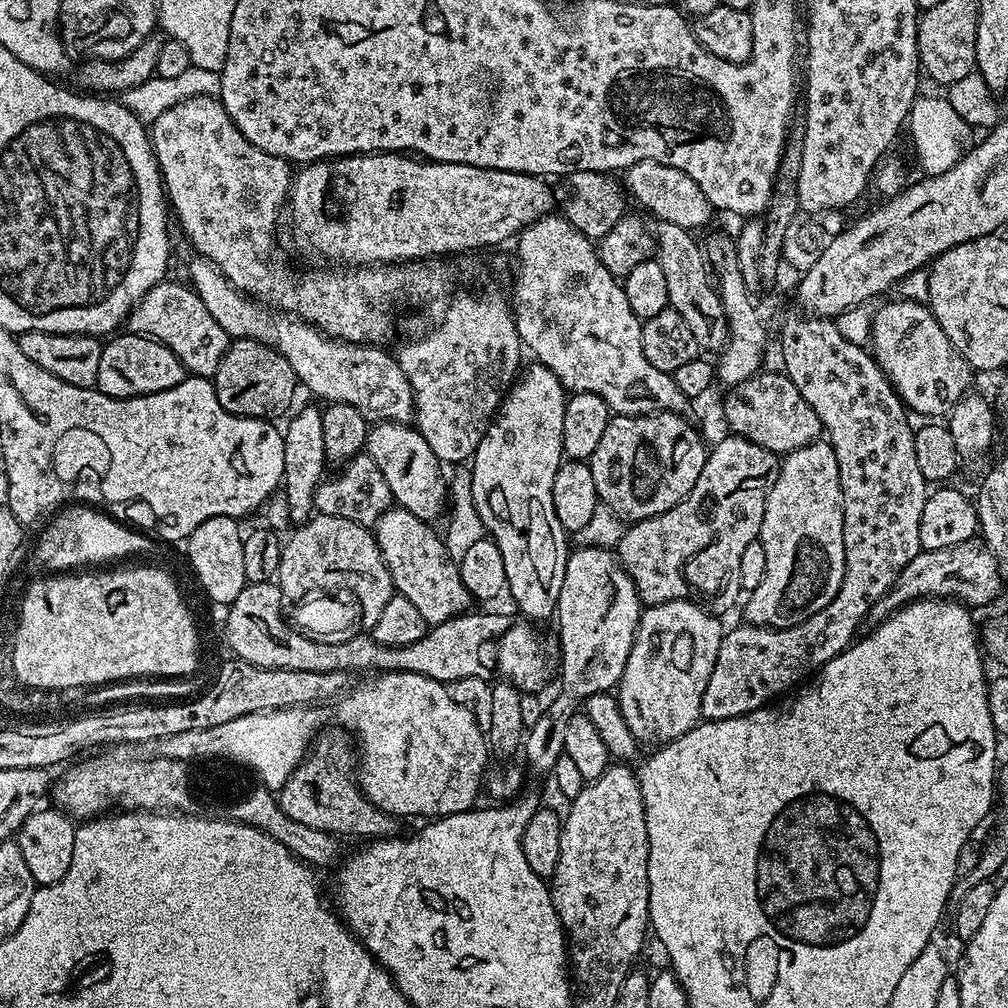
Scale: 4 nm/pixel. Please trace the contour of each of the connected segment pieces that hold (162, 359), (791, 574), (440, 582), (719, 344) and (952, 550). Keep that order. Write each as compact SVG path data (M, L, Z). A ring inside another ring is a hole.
M113 335L104 344L102 362L98 365L96 379L96 388L99 391L125 400L131 396L145 396L162 390L170 390L170 386L178 386L178 382L186 379L182 362L167 346L159 344L150 336L120 335Z
M807 444L798 450L787 453L781 459L780 473L775 482L769 487L764 521L760 527L759 539L766 550L766 574L762 582L752 592L747 593L748 605L744 608L743 619L759 628L789 628L798 622L806 622L842 586L844 577L844 503L840 489L838 474L838 458L830 450L816 451L813 445Z
M393 506L378 518L374 535L390 570L393 589L406 597L430 626L469 611L473 599L466 586L462 586L460 565L447 553L441 533L436 533L429 521L410 514L410 510Z
M656 220L654 224L656 237L655 259L662 266L662 274L666 277L666 294L669 305L690 326L694 333L694 342L705 352L719 353L728 340L728 323L726 310L720 301L720 293L714 287L710 275L710 265L705 257L701 241L696 241L689 229L680 224Z
M975 539L958 542L958 546L946 546L942 550L921 550L898 574L894 586L871 610L873 621L883 622L893 612L921 598L951 598L965 606L988 604L1000 592L1000 563L989 548Z

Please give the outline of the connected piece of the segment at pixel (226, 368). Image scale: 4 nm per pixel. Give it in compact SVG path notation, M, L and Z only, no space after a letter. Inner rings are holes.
M233 339L229 343L226 354L216 371L214 383L218 402L222 402L222 410L235 416L249 416L255 420L275 421L276 416L282 415L284 411L287 413L293 407L291 406L292 399L296 396L296 388L298 389L295 372L286 358L275 348L268 347L254 339Z

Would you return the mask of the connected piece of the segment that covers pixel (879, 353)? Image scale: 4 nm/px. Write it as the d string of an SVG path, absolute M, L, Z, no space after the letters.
M895 299L872 312L870 351L876 357L877 364L888 377L892 387L895 388L896 395L913 413L916 411L918 415L924 416L920 418L947 417L953 406L963 396L969 395L971 388L968 387L972 384L974 370L966 362L966 358L962 358L962 354L958 354L958 350L954 350L950 338L946 338L942 326L938 326L932 309L928 307L927 303L919 300Z

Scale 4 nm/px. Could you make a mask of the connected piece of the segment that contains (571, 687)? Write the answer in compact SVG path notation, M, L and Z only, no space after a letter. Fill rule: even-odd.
M580 546L569 555L566 574L562 578L562 592L558 594L556 603L556 612L561 615L558 680L560 676L564 685L552 701L547 701L542 718L534 722L532 728L527 729L522 753L524 752L525 758L528 759L530 771L551 773L554 762L558 762L558 758L564 755L566 722L570 722L570 718L577 715L578 705L599 692L612 692L619 685L622 670L626 670L626 658L630 658L630 646L634 642L641 611L642 601L634 582L624 573L619 559L609 549Z

